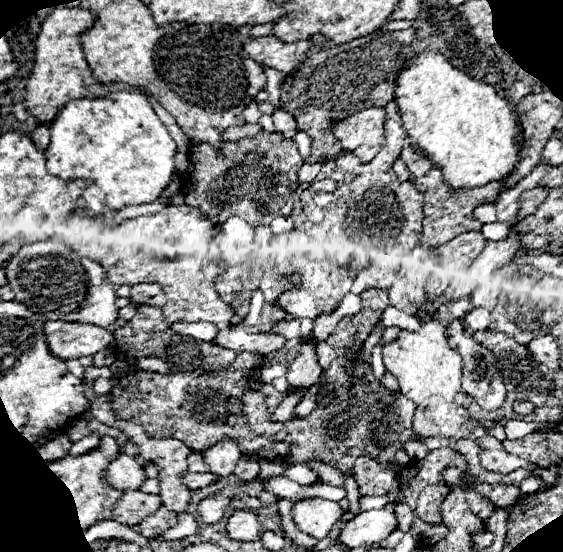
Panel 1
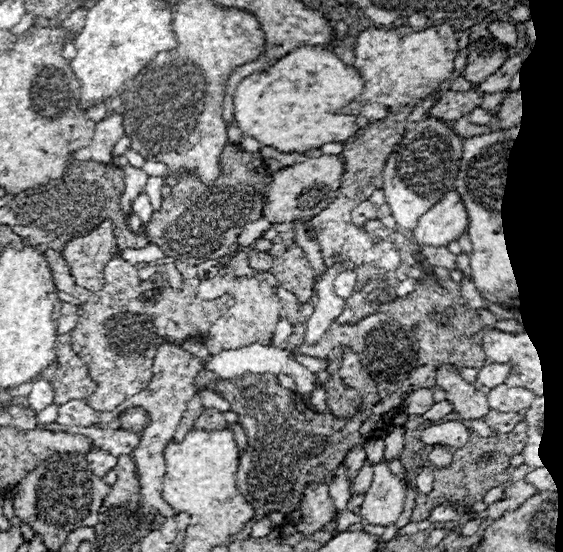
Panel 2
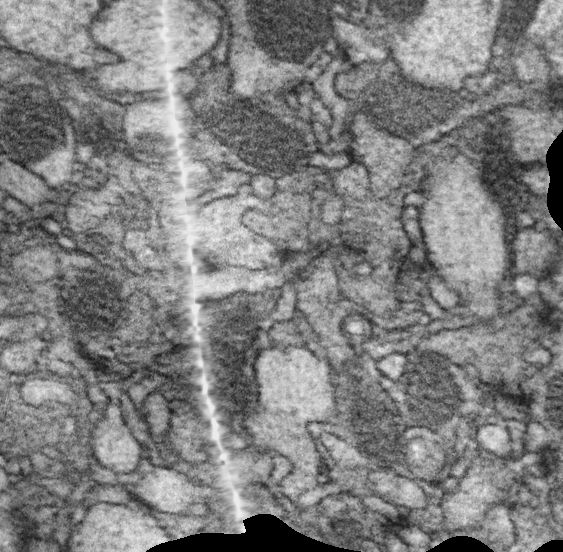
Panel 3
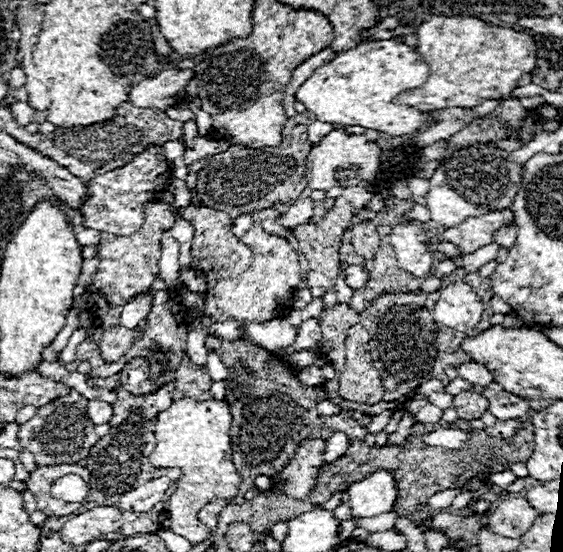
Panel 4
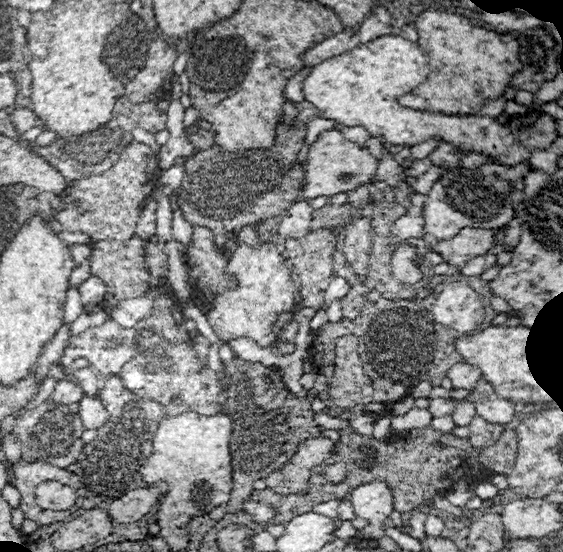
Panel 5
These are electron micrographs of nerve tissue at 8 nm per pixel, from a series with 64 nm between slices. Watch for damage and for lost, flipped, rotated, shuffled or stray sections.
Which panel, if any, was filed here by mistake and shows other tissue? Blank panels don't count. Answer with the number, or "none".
none

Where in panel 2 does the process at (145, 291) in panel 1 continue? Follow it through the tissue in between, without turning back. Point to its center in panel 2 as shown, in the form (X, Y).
(367, 211)

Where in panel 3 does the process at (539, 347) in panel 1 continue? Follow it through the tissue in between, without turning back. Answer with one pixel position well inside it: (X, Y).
(441, 453)

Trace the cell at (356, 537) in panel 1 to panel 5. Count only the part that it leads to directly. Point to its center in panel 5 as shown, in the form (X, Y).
(305, 534)

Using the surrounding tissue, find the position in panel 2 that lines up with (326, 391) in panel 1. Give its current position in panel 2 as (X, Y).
(303, 411)

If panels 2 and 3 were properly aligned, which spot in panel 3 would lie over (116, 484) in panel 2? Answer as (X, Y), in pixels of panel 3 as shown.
(378, 387)

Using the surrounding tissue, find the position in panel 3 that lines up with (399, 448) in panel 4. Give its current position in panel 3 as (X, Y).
(96, 406)

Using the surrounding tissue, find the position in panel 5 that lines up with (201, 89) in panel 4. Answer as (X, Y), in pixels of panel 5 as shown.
(187, 74)

